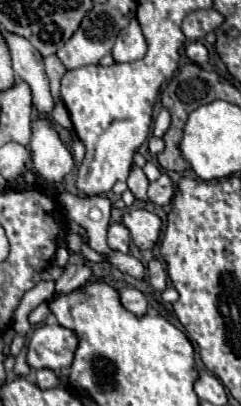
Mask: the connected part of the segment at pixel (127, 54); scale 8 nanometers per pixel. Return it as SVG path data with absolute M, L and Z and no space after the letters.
M131 19L131 23L117 35L111 55L117 63L129 63L129 61L141 59L145 55L145 51L147 51L147 43L143 39L141 27L139 27L137 19Z

